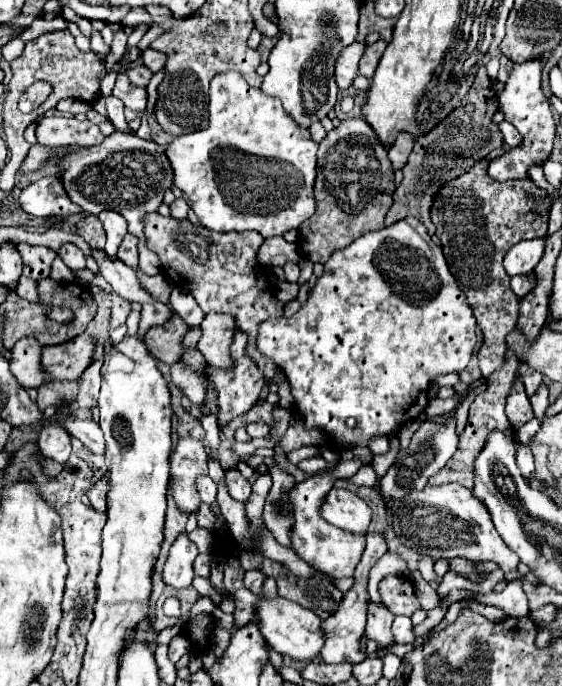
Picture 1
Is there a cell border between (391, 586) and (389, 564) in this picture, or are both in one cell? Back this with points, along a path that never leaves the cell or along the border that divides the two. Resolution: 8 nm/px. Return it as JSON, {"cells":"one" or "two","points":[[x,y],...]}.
{"cells":"two","points":[[386,607],[385,604],[382,602],[382,598],[380,597],[379,592],[379,584],[381,583],[381,580],[387,576],[408,575]]}

